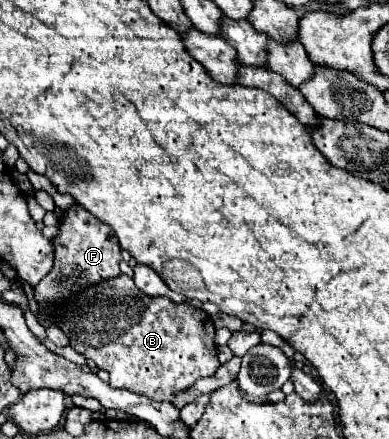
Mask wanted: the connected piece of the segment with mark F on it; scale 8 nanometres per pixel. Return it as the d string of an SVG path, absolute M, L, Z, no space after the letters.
M85 208L69 210L63 216L59 224L59 234L53 238L53 248L55 248L55 264L51 272L37 286L33 286L35 302L39 306L39 322L45 328L57 326L57 318L51 312L63 306L65 302L63 298L67 298L67 294L63 292L81 292L89 286L95 286L121 274L119 272L121 248L115 234Z

